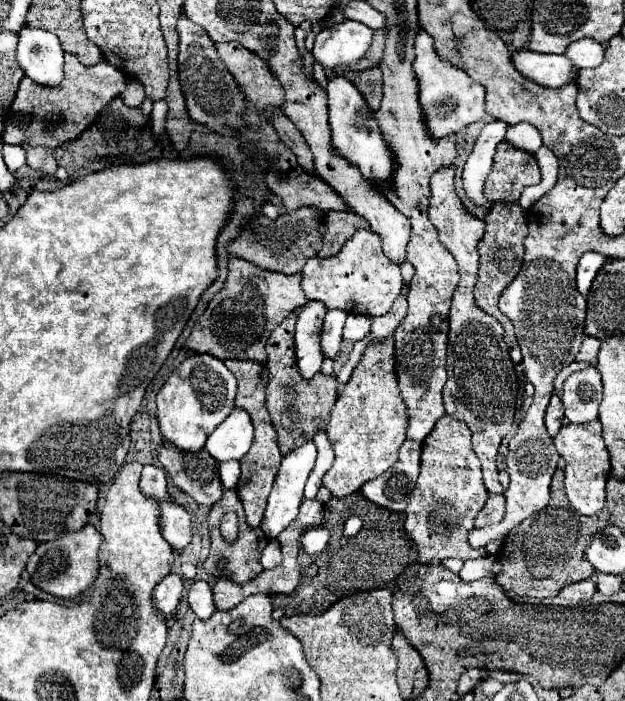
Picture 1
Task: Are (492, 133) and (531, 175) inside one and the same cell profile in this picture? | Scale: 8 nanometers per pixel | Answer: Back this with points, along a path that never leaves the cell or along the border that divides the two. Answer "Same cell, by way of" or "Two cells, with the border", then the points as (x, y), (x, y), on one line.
Two cells, with the border (494, 203), (485, 196), (484, 187), (492, 170), (495, 150), (504, 141)

